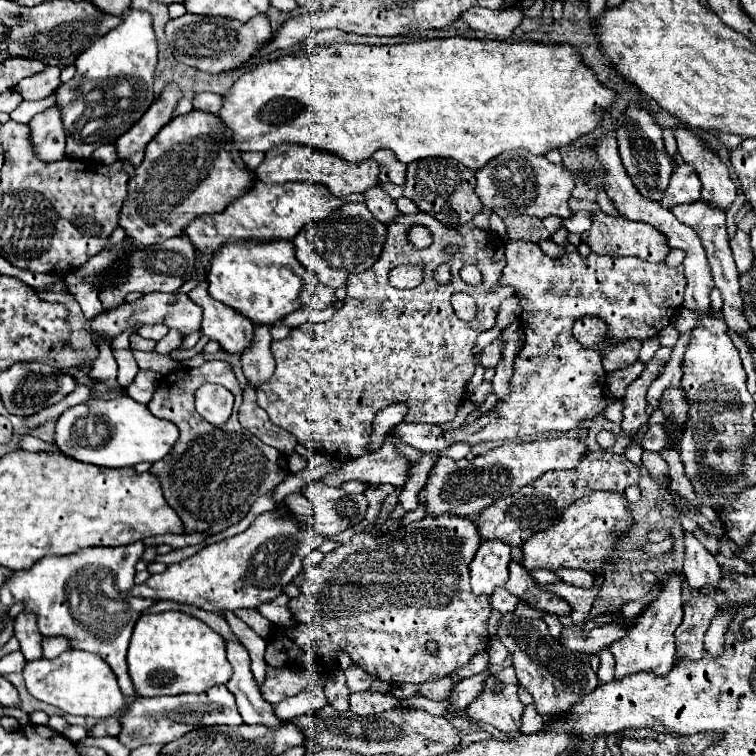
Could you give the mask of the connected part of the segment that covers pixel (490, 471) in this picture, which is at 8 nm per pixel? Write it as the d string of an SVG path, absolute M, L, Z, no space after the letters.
M556 437L556 439L542 439L542 441L532 441L532 443L504 443L492 451L488 451L486 455L474 457L472 461L468 459L438 459L436 467L430 471L430 477L426 481L426 487L420 491L420 499L426 501L426 511L428 513L452 513L452 515L460 515L460 517L470 517L474 519L476 513L480 513L484 507L492 505L496 499L506 497L516 493L520 487L530 485L532 481L536 481L540 475L548 473L548 471L556 471L556 469L574 469L576 463L588 453L588 447L578 441L578 439L568 439L568 437Z

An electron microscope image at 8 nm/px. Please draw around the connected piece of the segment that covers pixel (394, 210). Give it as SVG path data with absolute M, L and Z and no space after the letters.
M380 185L368 189L368 191L364 193L364 197L366 197L368 211L370 211L378 221L382 221L382 223L388 225L396 215L400 215L396 203L392 201L392 197L390 197L386 191L382 191Z

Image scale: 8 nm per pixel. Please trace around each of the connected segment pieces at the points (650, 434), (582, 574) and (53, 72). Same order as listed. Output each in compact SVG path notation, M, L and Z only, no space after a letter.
M652 425L652 427L648 427L648 431L642 435L642 439L632 439L632 441L640 443L640 447L642 447L644 451L646 451L646 449L650 449L650 451L662 451L662 449L664 449L664 439L666 439L664 427Z
M556 569L554 571L564 583L574 585L574 587L586 587L592 589L594 587L594 575L588 571L580 571L580 569Z
M46 67L42 73L22 79L16 85L16 91L26 101L38 101L38 99L48 97L58 85L60 85L60 69L58 67Z

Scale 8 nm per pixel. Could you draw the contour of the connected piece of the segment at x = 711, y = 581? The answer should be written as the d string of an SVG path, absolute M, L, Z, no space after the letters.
M684 533L684 545L686 545L684 575L686 575L688 585L698 591L702 587L718 589L718 583L722 581L724 575L716 559L704 549L704 545L692 533Z

